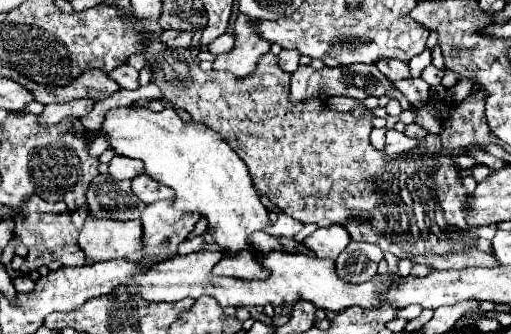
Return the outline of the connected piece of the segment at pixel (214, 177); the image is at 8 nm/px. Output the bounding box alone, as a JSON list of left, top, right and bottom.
[68,107,270,279]

